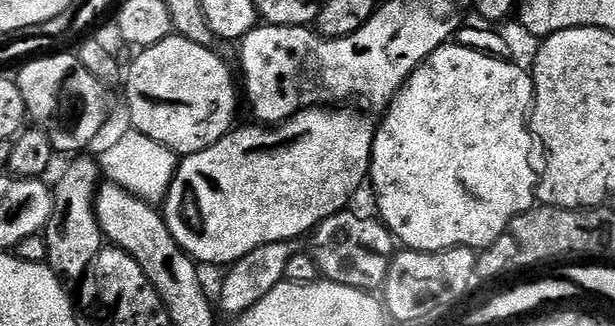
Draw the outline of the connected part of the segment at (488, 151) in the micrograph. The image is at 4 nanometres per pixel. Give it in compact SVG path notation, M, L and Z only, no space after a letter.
M449 41L444 46L439 47L434 53L430 53L430 57L426 57L426 61L422 61L414 69L414 73L408 79L408 82L403 83L400 87L400 92L392 99L392 104L383 112L382 118L384 120L378 123L376 127L376 139L372 143L372 166L370 168L370 187L372 183L372 191L376 194L376 207L379 218L382 220L385 227L392 232L397 240L400 239L405 248L410 251L449 251L451 247L471 247L473 249L483 249L489 247L494 241L498 241L498 237L502 237L512 226L512 220L516 216L532 210L534 204L537 202L536 198L536 184L538 182L538 171L532 168L532 143L534 147L534 136L530 130L530 112L532 110L532 100L534 92L532 90L532 76L527 70L524 71L520 67L515 67L512 61L508 59L495 59L489 55L483 55L480 51L475 51L469 47L462 47L455 41Z

